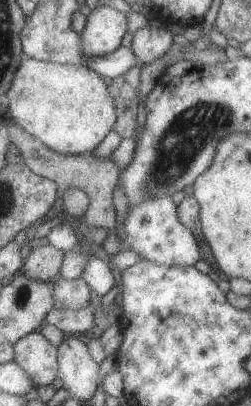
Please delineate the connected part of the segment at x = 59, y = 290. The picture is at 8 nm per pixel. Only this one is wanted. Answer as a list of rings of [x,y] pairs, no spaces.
[[[80,277],[75,280],[58,279],[53,284],[53,304],[63,310],[82,310],[91,303],[91,289]]]

